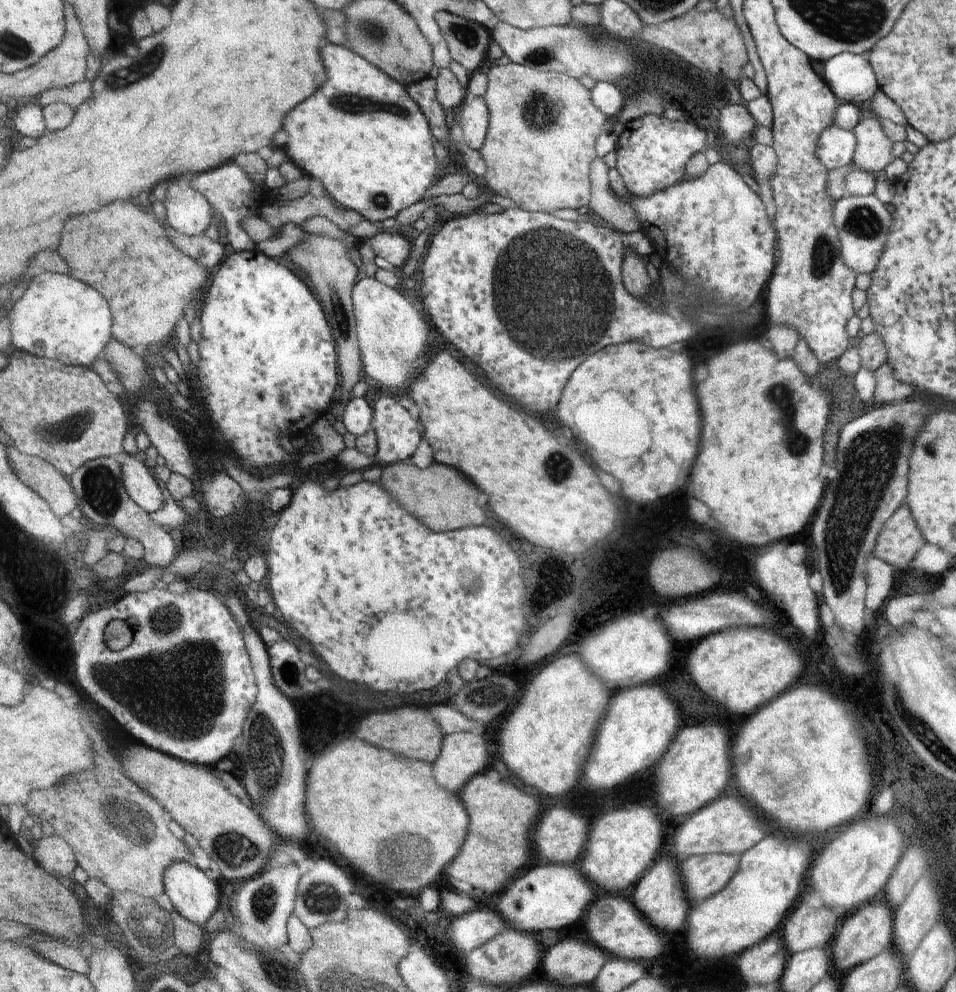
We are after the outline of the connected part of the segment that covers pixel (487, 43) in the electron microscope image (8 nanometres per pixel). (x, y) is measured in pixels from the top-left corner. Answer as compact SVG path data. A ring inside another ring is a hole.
M440 11L437 19L453 58L471 74L482 68L493 41L491 30L453 12Z

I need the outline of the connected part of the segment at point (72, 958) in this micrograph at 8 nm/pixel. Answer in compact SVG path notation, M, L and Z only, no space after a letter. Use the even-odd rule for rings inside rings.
M38 937L38 942L33 947L40 956L44 956L52 962L57 962L64 968L86 975L91 971L90 958L84 954L84 951L67 945L63 941L56 939L46 941Z

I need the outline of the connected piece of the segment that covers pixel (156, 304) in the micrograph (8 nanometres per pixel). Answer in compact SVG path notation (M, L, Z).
M118 200L100 212L74 216L66 224L59 253L68 260L74 277L104 294L115 316L114 336L135 350L154 344L163 346L168 342L175 335L176 326L184 318L188 306L196 298L196 290L200 292L208 282L208 270L192 256L176 248L176 244L170 240L168 224L168 218L160 220L158 214L130 200Z

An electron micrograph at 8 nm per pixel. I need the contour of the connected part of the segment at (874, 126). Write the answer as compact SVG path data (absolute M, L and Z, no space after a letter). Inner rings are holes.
M864 113L861 121L853 128L856 148L852 156L854 166L868 174L883 171L895 158L892 143L884 134L880 119L873 113Z

